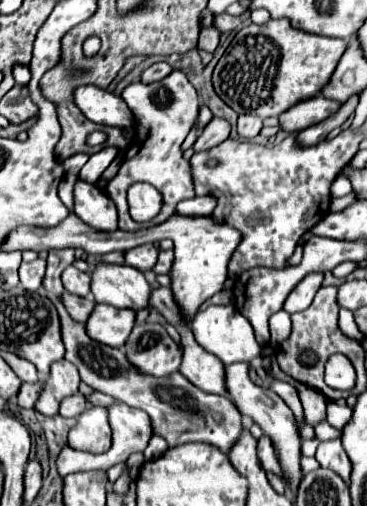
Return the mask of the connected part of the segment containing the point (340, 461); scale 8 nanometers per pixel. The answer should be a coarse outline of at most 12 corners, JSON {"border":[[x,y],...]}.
{"border":[[340,439],[322,441],[316,459],[350,481],[350,459]]}

